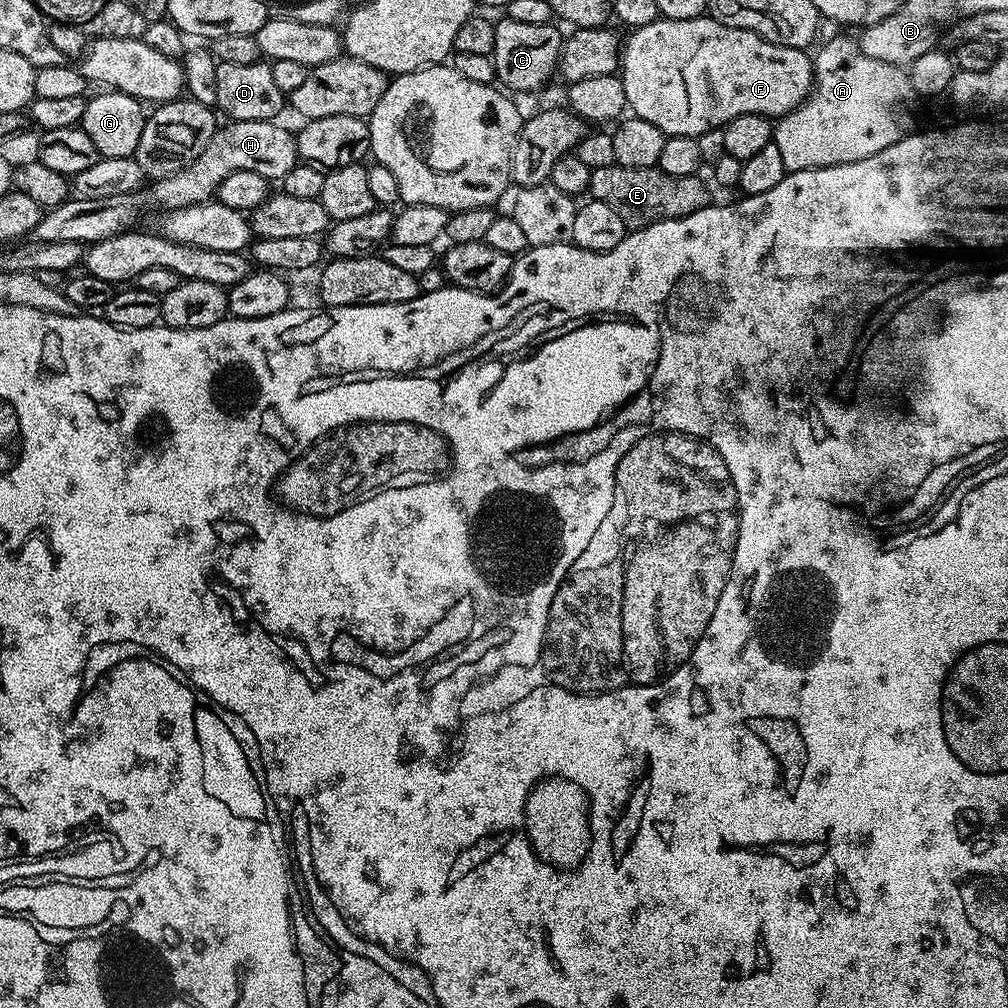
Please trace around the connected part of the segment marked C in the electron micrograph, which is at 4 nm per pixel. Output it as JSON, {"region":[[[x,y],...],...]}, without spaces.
{"region":[[[509,18],[495,21],[496,33],[491,57],[496,63],[496,80],[509,93],[536,92],[552,75],[554,77],[557,75],[562,35],[560,36],[559,30],[554,25],[552,22],[530,25]]]}

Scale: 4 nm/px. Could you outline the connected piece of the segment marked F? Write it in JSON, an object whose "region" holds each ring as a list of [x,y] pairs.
{"region":[[[707,14],[685,20],[661,18],[650,22],[650,26],[633,28],[627,35],[618,75],[626,90],[628,108],[635,119],[658,126],[665,137],[701,136],[706,130],[723,128],[738,114],[779,118],[793,112],[812,91],[813,57],[807,51],[782,48],[750,30],[726,26]]]}

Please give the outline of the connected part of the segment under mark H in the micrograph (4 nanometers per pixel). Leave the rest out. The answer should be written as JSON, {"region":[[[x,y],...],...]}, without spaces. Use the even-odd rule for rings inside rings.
{"region":[[[234,120],[217,127],[209,144],[198,158],[172,176],[159,177],[152,188],[152,204],[159,210],[181,208],[202,204],[215,197],[220,180],[234,170],[254,170],[270,182],[283,181],[284,175],[298,163],[295,135],[280,125],[280,122],[242,122]]]}

